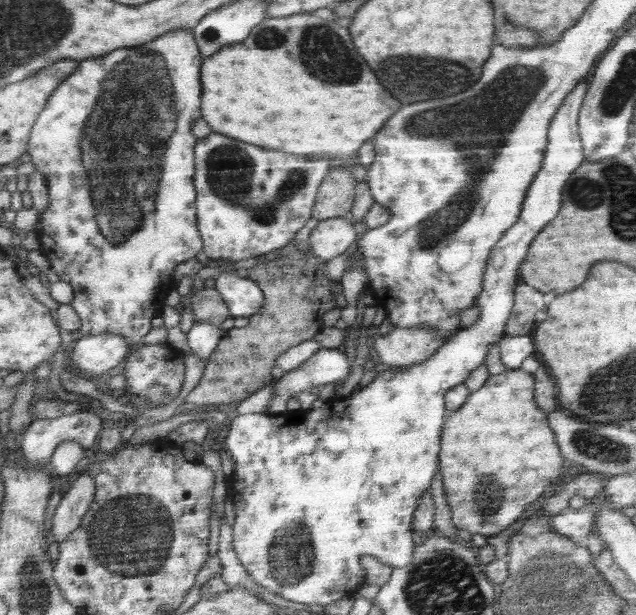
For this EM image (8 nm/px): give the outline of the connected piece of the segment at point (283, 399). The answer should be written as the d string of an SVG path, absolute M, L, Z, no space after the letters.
M320 348L298 368L279 374L274 381L274 396L269 405L270 415L284 414L287 402L299 392L310 391L313 386L335 383L351 371L344 352Z

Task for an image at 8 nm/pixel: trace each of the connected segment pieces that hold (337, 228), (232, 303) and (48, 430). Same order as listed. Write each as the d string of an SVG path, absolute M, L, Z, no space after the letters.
M342 216L319 221L309 236L310 251L324 260L344 253L356 236L355 226Z
M230 268L224 269L216 278L215 288L229 304L230 312L236 316L251 317L264 306L262 288L257 282L240 278Z
M82 410L81 413L64 415L57 419L42 419L29 425L27 432L21 442L20 452L24 462L28 460L30 464L35 464L36 468L51 468L51 460L56 449L66 440L80 441L88 450L89 454L96 451L96 446L100 438L102 429L102 419L93 412Z

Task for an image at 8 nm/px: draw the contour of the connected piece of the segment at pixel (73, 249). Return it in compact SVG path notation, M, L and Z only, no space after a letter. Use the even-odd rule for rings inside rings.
M190 29L171 31L166 33L166 35L162 35L160 39L147 42L144 45L121 48L104 57L84 60L80 64L80 69L53 93L49 104L41 114L41 118L38 119L29 146L29 153L33 157L32 161L36 169L43 172L50 182L50 206L43 214L43 228L38 234L42 246L40 250L50 258L53 270L59 275L59 278L66 283L70 283L74 288L75 297L71 305L83 318L83 327L80 331L86 337L104 333L116 333L127 336L130 339L131 352L144 345L144 337L154 330L154 326L152 326L154 318L161 316L165 306L165 298L170 291L175 290L175 284L172 280L174 269L177 268L178 264L195 258L196 254L204 246L204 240L197 224L197 189L194 184L197 138L190 132L192 125L197 120L200 120L200 114L202 114L200 112L200 98L202 98L203 94L202 88L200 88L200 82L202 82L200 76L202 60L204 58L197 47L197 42L194 41L194 32L190 31ZM98 220L102 220L102 226L104 224L108 226L108 222L110 222L110 226L116 224L118 228L122 228L120 230L120 238L116 238L116 240L128 240L128 242L124 242L122 246L114 244L109 239L109 236L105 235L104 230L98 224Z

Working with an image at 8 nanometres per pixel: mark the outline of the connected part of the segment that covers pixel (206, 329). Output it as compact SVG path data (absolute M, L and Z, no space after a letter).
M196 321L189 332L186 333L187 341L191 348L189 354L208 362L224 333L225 331L220 327L209 322Z

